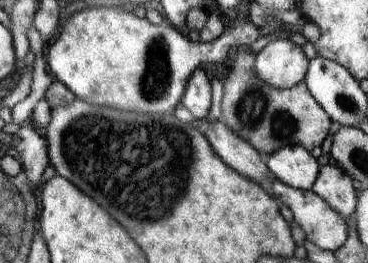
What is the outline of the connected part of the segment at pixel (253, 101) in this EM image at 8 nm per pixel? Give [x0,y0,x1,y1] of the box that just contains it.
[222,46,334,157]

